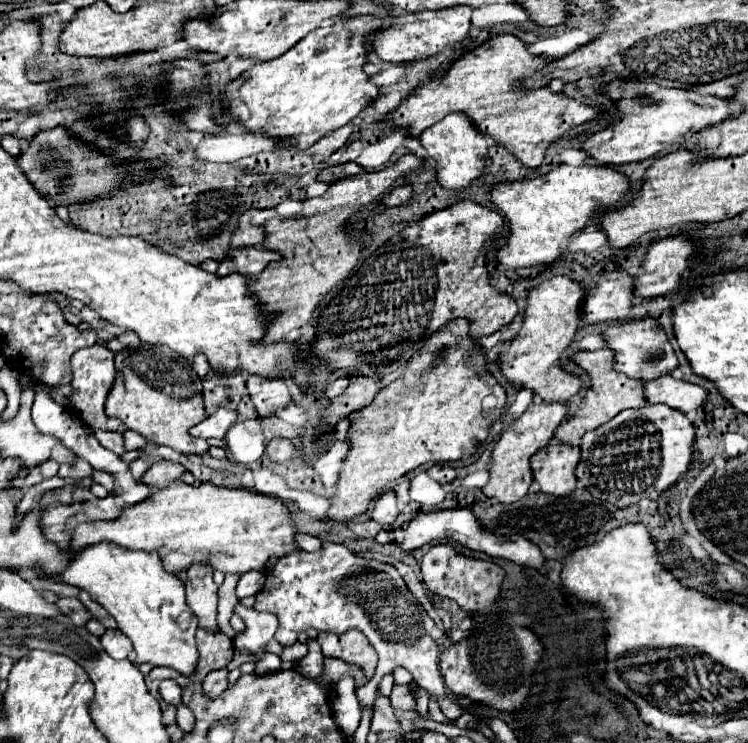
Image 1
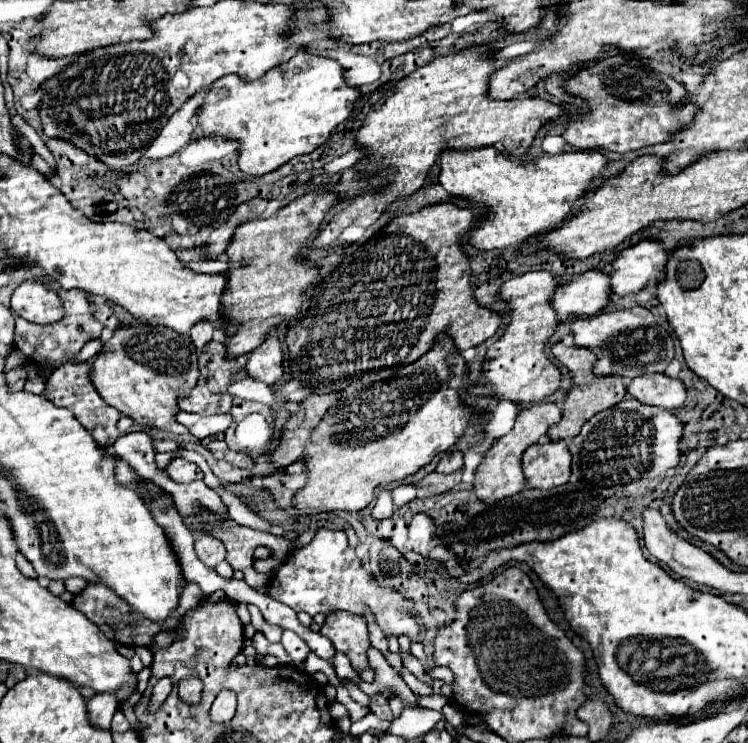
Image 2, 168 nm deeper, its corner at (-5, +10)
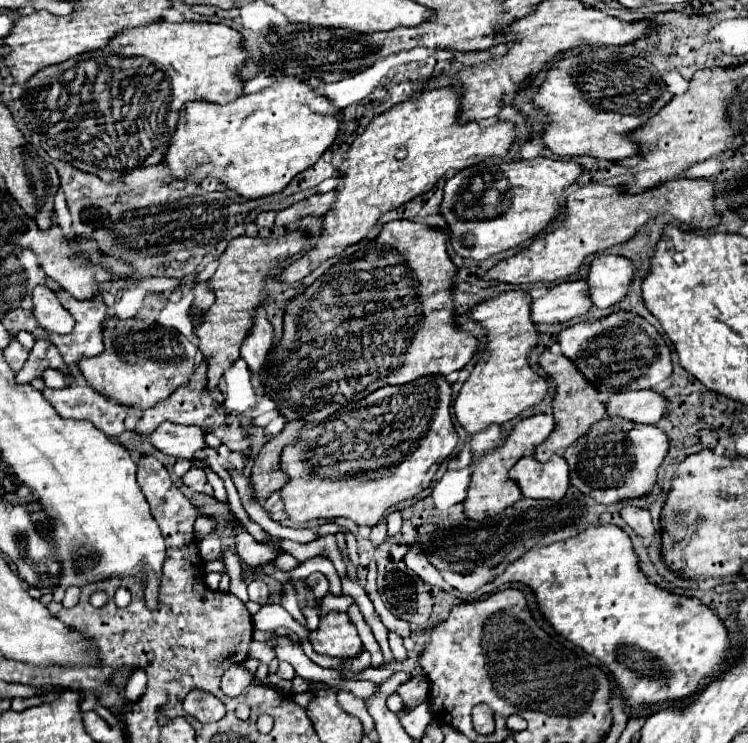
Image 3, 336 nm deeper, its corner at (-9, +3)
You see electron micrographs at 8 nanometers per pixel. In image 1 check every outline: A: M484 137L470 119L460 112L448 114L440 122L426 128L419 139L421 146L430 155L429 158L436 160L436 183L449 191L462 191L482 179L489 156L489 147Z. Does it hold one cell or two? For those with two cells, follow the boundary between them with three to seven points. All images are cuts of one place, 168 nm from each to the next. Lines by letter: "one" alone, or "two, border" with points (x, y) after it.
A: one

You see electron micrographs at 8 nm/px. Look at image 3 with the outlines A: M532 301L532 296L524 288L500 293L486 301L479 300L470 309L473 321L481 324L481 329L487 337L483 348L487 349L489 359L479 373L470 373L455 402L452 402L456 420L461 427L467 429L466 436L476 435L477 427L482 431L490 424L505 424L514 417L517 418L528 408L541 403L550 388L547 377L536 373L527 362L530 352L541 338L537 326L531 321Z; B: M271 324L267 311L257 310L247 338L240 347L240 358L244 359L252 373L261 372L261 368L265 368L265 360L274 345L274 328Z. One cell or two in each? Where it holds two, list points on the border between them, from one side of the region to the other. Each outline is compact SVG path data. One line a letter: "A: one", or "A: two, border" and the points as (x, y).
A: one
B: one

